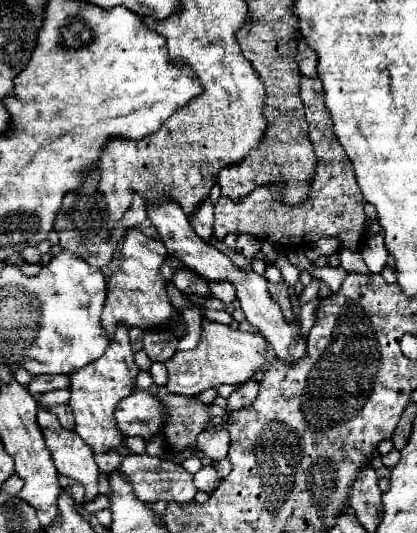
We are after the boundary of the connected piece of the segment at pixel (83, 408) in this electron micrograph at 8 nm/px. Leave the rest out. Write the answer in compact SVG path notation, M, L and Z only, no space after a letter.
M122 323L116 327L116 335L110 343L110 347L104 351L104 355L88 363L86 367L80 367L78 371L70 373L70 409L76 417L74 431L92 447L94 453L104 453L108 449L116 449L120 455L128 455L128 451L122 445L124 435L116 427L114 409L120 399L128 397L134 387L134 377L140 369L134 363L134 353L130 351L128 341L128 329L122 327Z

